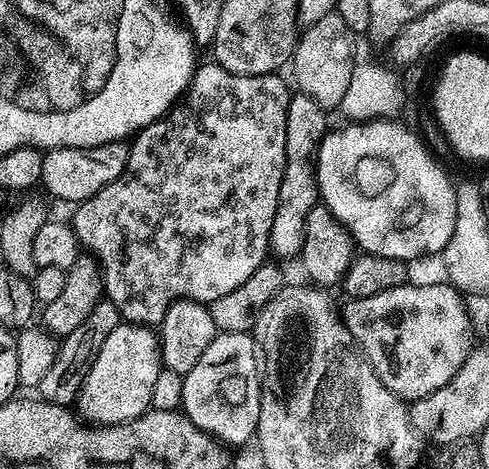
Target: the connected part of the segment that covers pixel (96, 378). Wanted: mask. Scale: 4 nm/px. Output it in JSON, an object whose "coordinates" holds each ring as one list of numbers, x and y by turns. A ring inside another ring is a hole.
{"coordinates":[[122,321,93,358,87,377,77,394,75,411,86,424,114,427,130,423,150,410,151,392,163,369,159,335,152,327]]}

